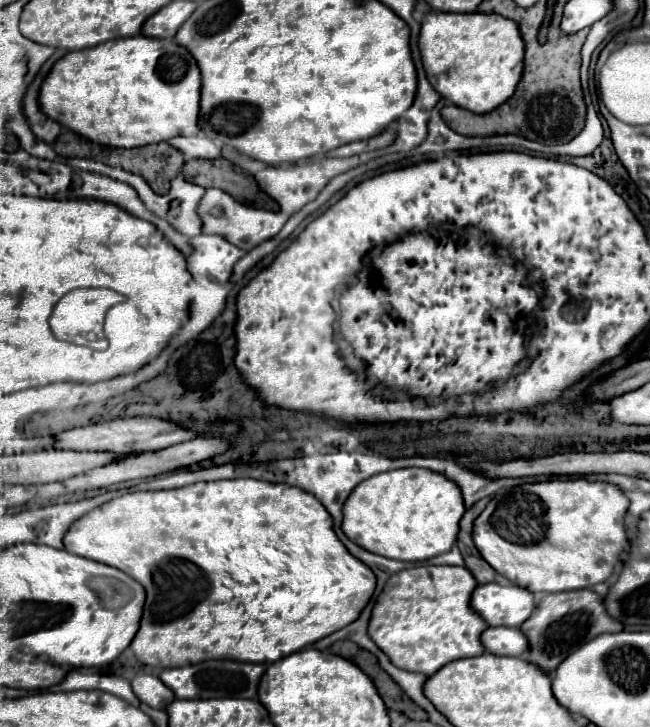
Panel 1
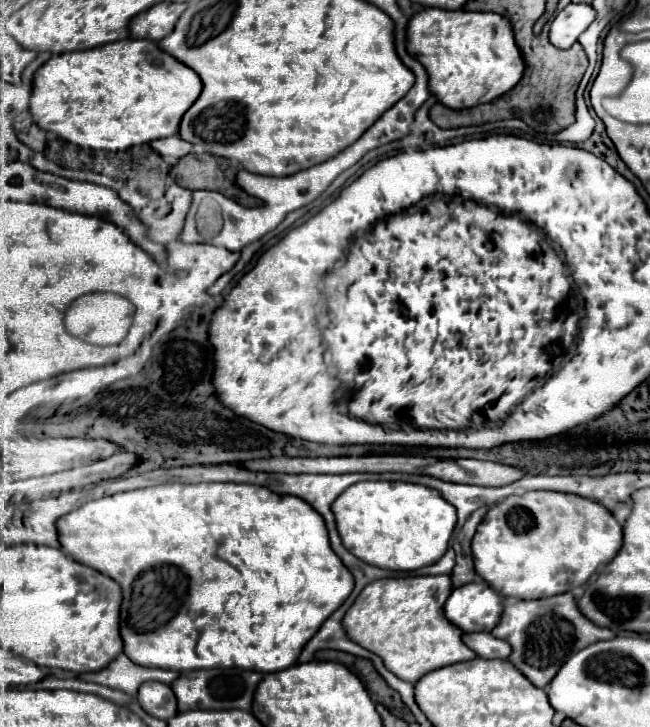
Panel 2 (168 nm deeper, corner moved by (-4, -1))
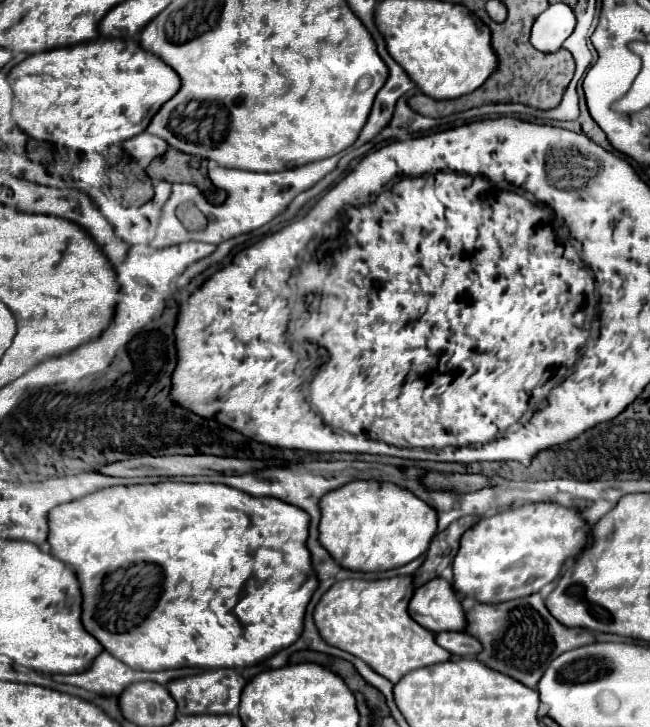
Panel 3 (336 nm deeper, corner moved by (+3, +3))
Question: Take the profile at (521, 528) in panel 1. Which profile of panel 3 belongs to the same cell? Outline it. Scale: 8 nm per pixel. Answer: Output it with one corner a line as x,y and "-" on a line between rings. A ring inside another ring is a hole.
531,502
523,506
509,506
507,510
497,512
491,518
481,518
475,526
471,526
463,534
461,548
453,562
453,574
455,574
453,586
457,592
473,596
479,602
487,604
523,598
539,592
545,584
557,580
561,576
563,564
569,558
579,556
585,544
589,544
589,524
585,522
579,510
555,502

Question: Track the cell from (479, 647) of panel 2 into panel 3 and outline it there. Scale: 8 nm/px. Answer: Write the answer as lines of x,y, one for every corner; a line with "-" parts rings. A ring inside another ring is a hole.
439,632
437,644
459,656
477,656
481,652
481,642
467,632

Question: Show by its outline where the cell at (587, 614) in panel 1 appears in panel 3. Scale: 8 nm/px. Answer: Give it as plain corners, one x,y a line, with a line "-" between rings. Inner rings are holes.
531,594
527,598
501,604
477,604
467,612
467,632
481,640
483,652
477,656
489,668
503,672
529,688
535,688
549,662
567,650
595,642
595,632
587,628
567,628
549,614
545,598

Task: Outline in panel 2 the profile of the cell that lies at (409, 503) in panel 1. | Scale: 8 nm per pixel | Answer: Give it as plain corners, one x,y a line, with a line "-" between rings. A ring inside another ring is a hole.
358,482
356,486
350,486
344,494
340,494
340,498
336,498
336,502
332,504
332,512
336,516
342,544
346,546
346,550
350,550
350,554
370,566
402,572
412,572
438,562
446,552
452,530
456,526
456,510
452,510
452,506
448,506
448,502
440,498
438,490
410,482

